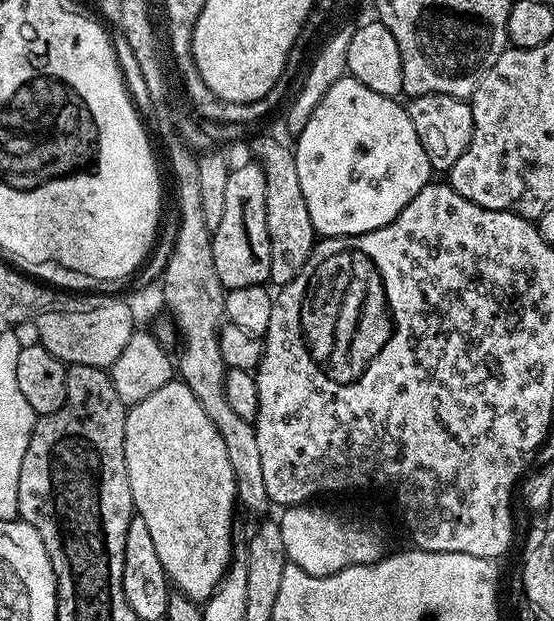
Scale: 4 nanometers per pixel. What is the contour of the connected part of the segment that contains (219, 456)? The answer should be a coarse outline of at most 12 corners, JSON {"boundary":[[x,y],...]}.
{"boundary":[[189,385],[130,404],[125,465],[178,594],[231,565],[237,500]]}

